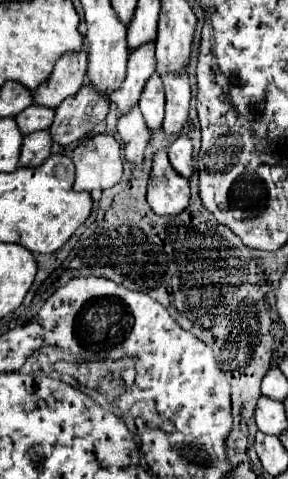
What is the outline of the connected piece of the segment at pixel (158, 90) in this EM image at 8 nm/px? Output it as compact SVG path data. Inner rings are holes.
M152 74L146 82L146 88L142 92L140 104L138 104L146 124L150 130L158 130L164 120L164 88L158 74Z

